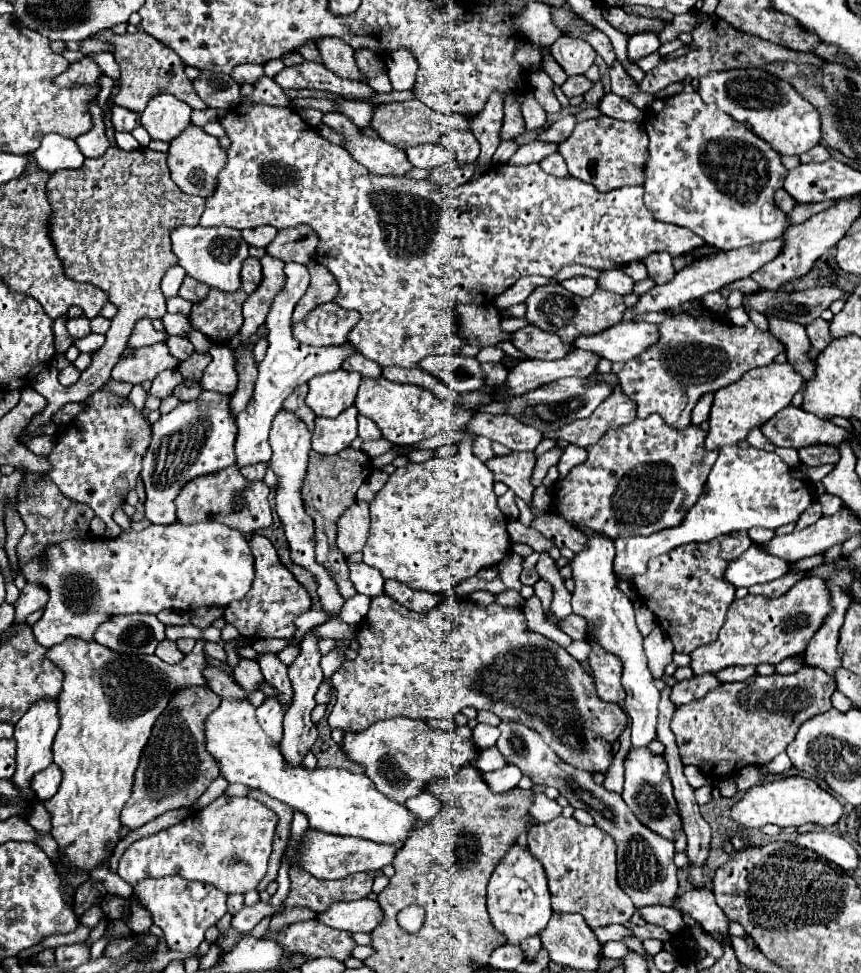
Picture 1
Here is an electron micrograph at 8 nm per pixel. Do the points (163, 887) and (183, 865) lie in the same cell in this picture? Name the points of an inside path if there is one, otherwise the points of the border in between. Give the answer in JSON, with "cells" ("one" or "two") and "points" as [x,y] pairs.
{"cells":"two","points":[[132,885],[145,878],[179,875],[185,878],[185,880],[215,886],[215,888],[228,895]]}

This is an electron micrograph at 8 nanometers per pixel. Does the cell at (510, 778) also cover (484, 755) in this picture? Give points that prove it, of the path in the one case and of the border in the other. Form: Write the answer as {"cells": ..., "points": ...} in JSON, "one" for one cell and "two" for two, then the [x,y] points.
{"cells":"two","points":[[484,773],[493,770],[500,770],[503,766],[505,766],[505,764],[508,763]]}

